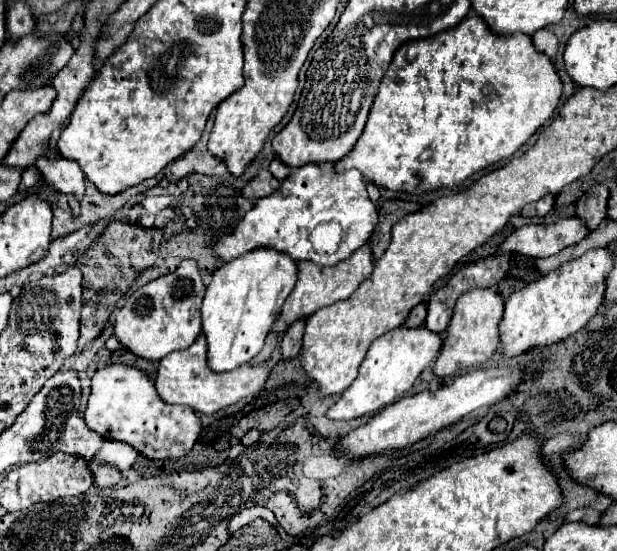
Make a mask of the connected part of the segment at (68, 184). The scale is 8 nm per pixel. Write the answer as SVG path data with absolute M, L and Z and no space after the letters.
M60 158L48 164L48 160L40 160L40 168L44 168L44 176L48 176L50 184L54 184L60 192L72 194L78 202L82 202L86 184L84 184L84 172L76 162Z

